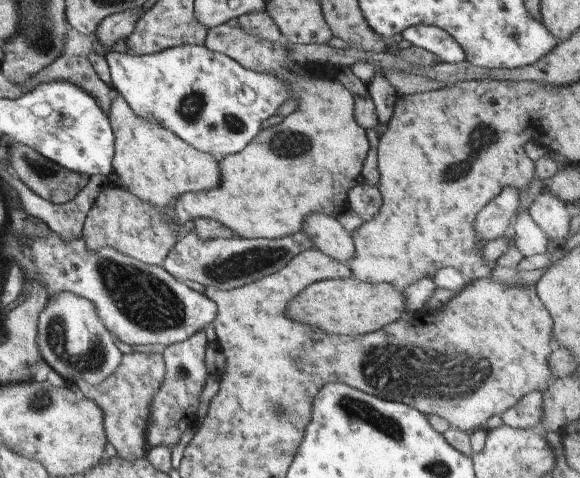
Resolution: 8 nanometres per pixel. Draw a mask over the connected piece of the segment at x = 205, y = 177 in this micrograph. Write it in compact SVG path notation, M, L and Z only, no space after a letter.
M112 92L112 106L107 114L115 140L113 172L120 176L122 185L142 202L152 204L176 220L174 204L180 196L186 192L208 192L220 184L220 164L212 154L196 150L160 124L136 116L120 92Z

